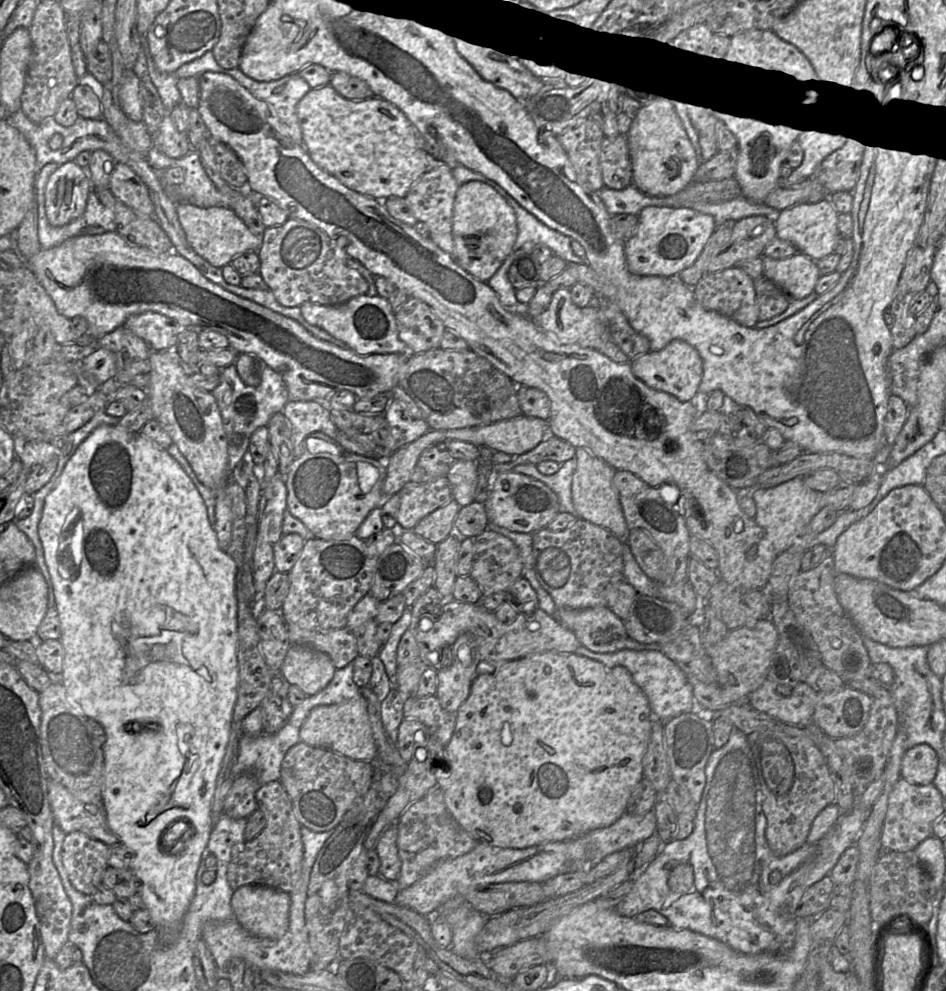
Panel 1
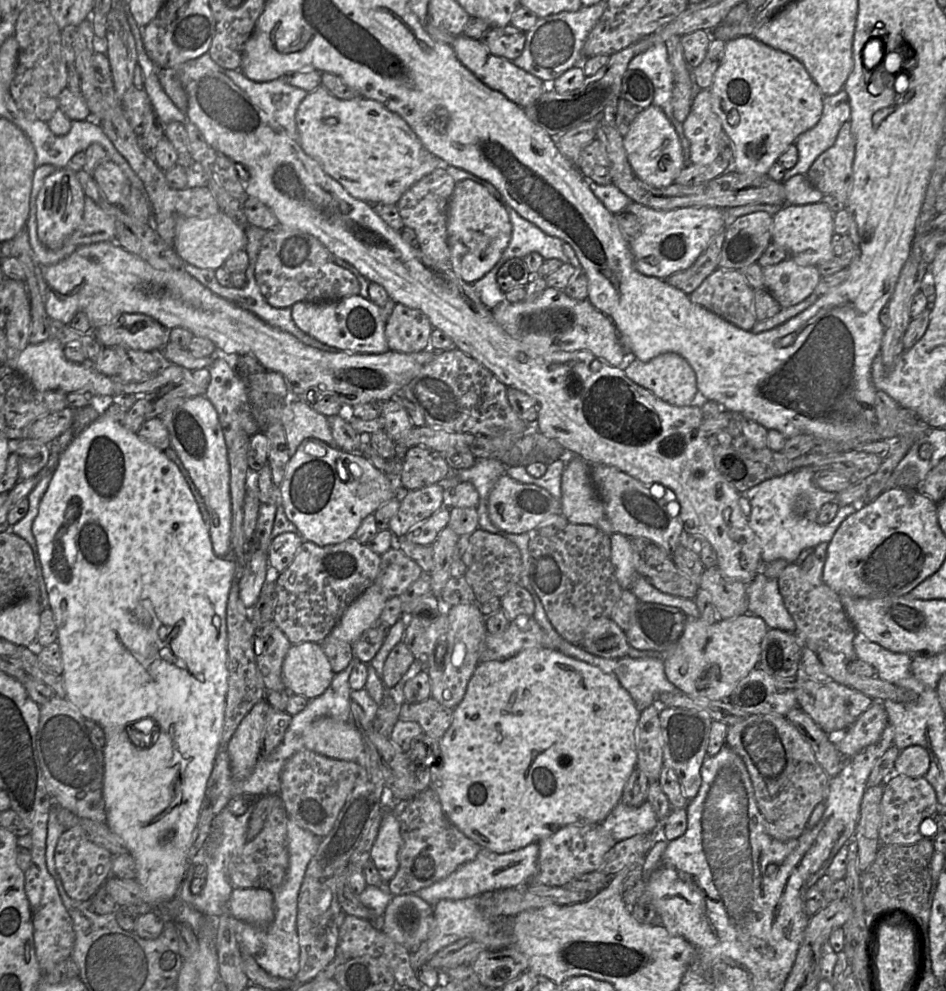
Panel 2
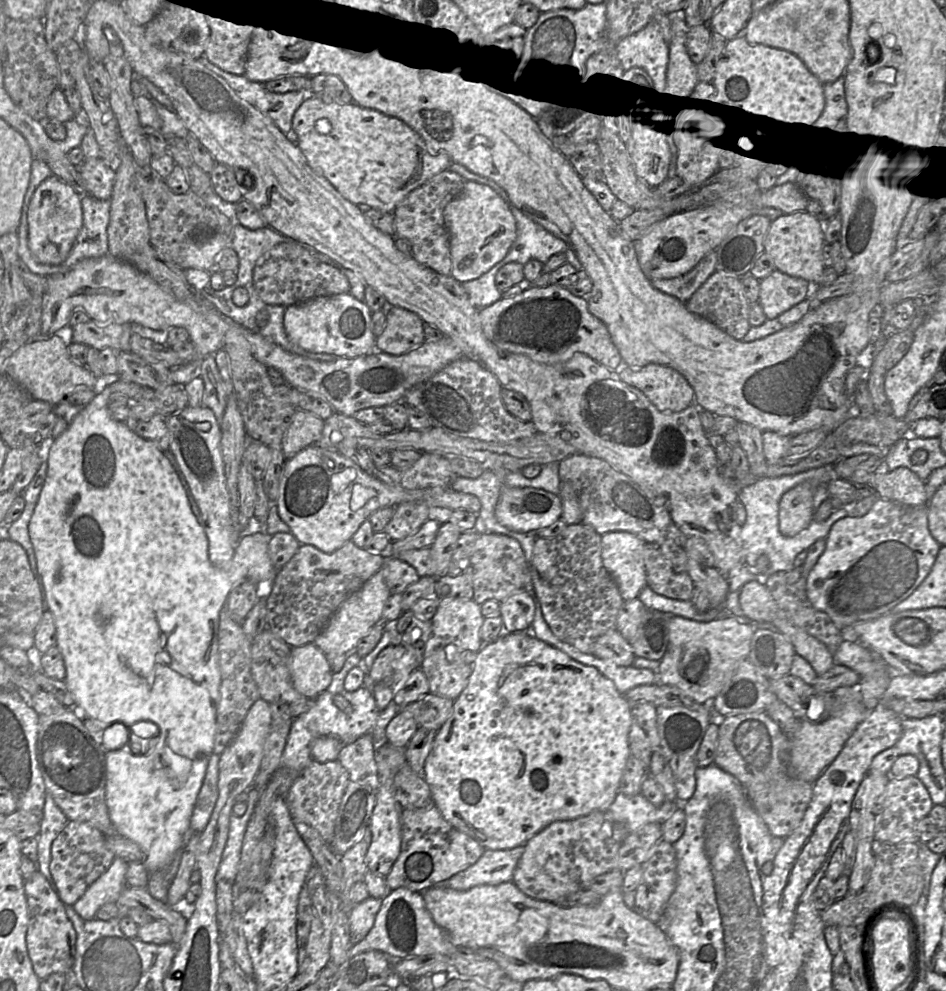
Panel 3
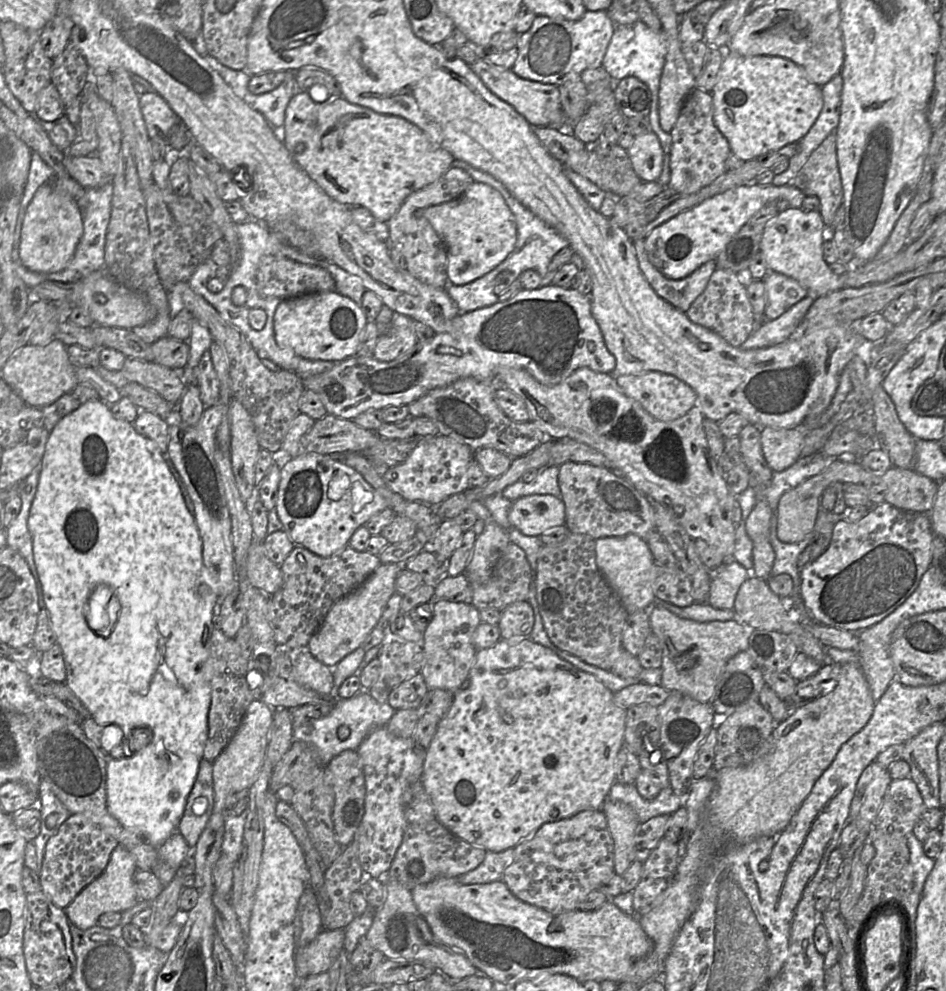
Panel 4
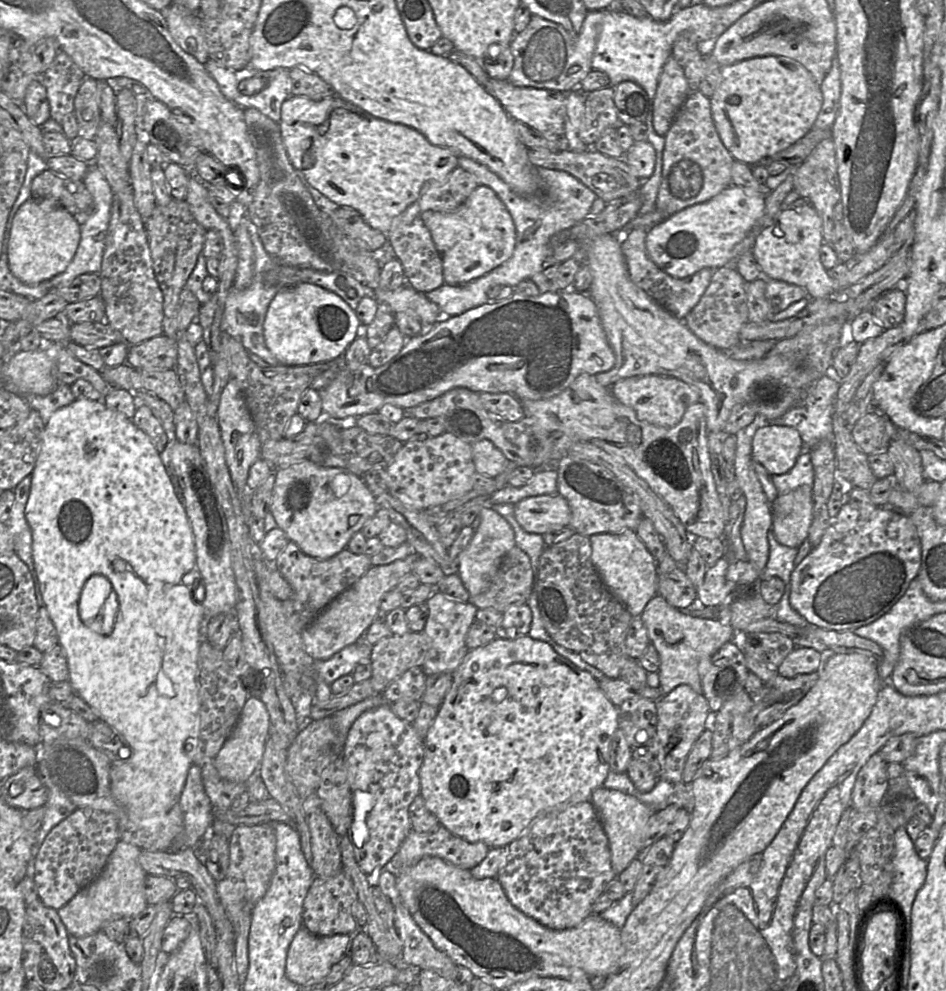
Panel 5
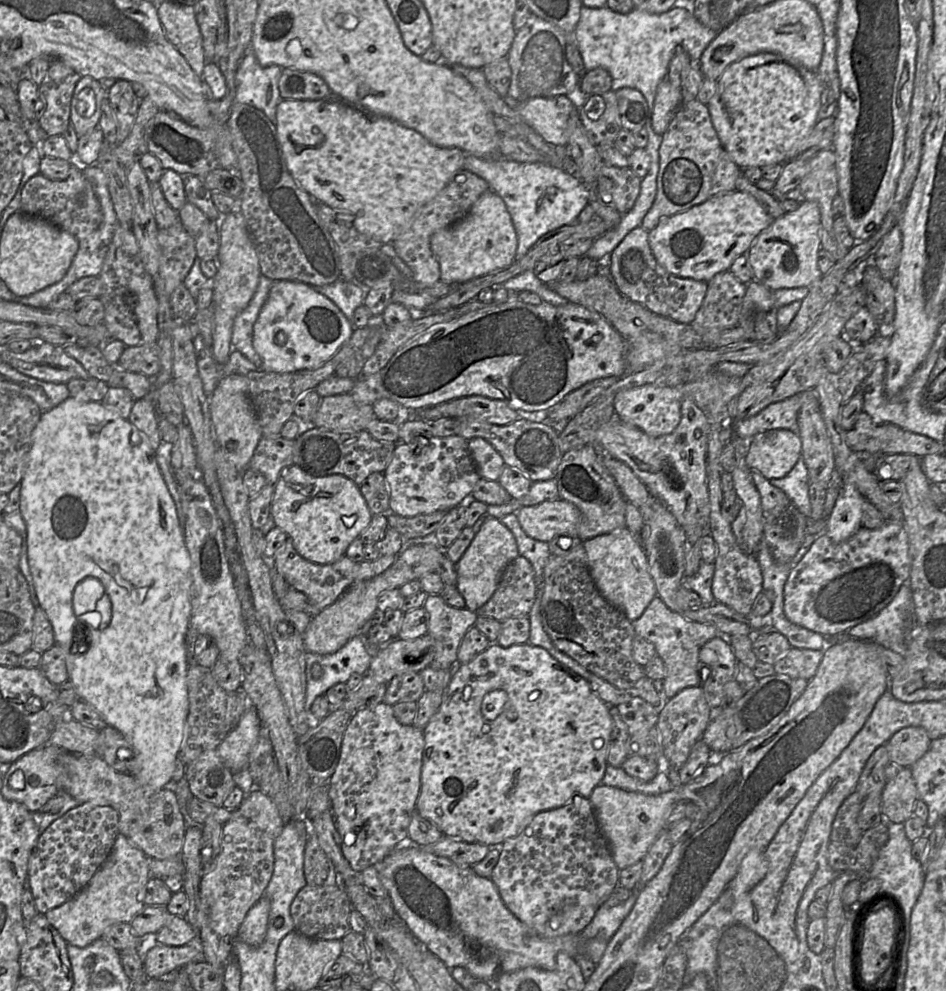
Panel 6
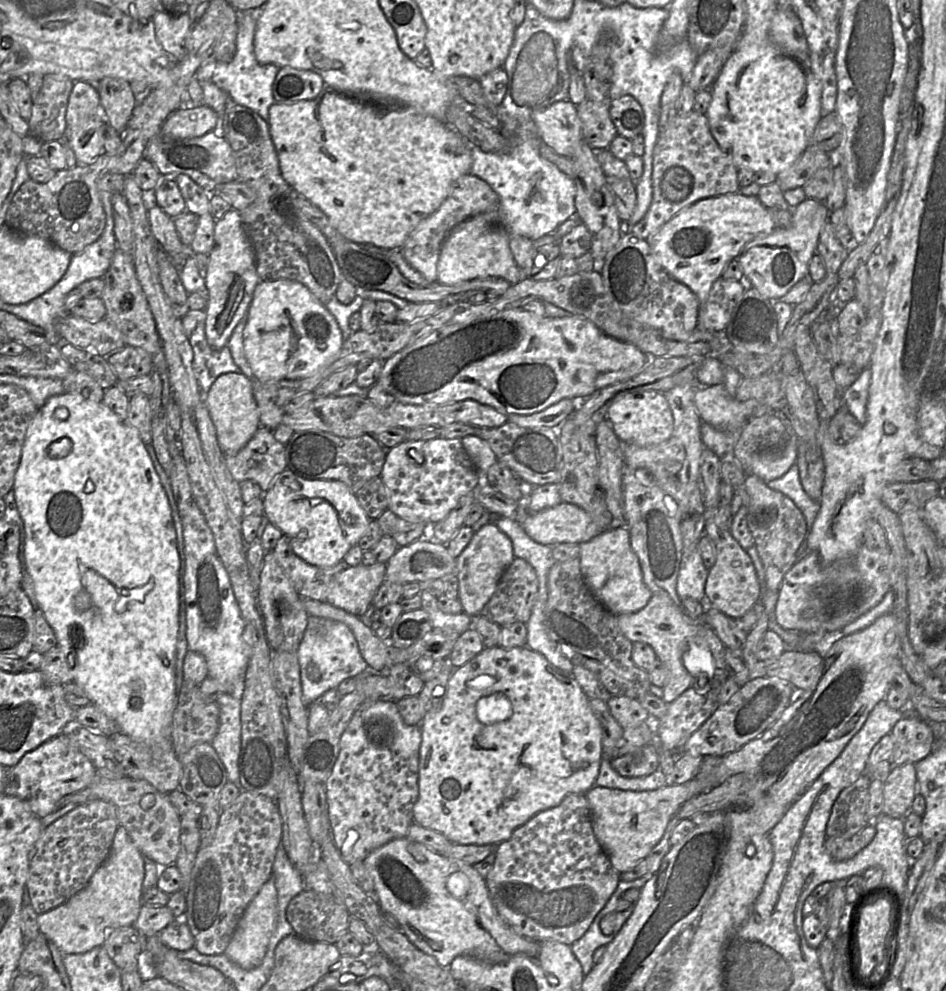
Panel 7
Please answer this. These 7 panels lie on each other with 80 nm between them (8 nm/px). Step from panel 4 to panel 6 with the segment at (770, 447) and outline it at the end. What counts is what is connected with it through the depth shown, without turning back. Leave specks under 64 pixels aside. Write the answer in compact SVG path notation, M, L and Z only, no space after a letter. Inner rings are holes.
M775 429L751 439L746 464L768 480L785 477L802 456L802 442L797 433Z

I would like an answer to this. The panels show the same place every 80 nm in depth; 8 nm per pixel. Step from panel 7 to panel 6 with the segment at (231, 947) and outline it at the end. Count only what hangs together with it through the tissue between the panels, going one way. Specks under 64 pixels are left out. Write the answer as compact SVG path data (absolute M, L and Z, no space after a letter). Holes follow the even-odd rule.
M262 896L248 911L239 927L237 938L249 945L259 946L264 941L270 912L270 901Z

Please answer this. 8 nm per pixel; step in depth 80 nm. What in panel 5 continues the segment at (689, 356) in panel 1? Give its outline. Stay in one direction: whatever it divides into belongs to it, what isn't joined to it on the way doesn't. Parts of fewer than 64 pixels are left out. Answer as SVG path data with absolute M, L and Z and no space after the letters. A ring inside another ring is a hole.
M669 376L627 377L615 382L611 392L622 404L633 409L639 420L665 428L676 426L681 421L686 408L700 402L700 394L695 388Z

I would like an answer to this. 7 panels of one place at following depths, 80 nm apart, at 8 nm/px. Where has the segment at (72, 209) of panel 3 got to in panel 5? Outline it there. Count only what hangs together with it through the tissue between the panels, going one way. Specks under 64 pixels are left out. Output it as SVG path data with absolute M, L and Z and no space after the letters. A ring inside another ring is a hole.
M30 198L16 212L7 243L10 272L22 283L34 285L62 273L73 259L81 226L55 201Z

